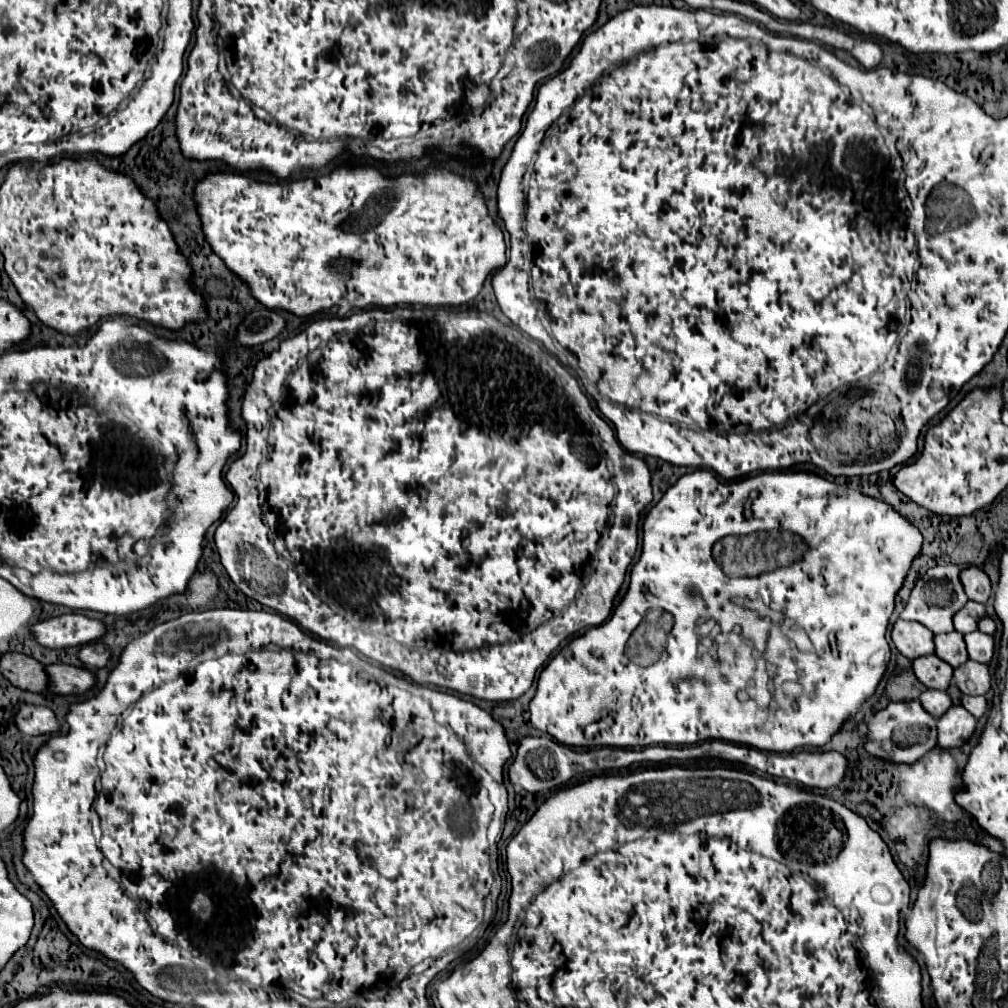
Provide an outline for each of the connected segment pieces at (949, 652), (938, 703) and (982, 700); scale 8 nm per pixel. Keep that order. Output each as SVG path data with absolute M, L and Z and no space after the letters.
M952 631L944 635L936 635L934 643L936 643L936 655L948 661L952 667L960 667L970 659L962 633Z
M936 689L924 691L920 695L920 701L924 709L928 709L928 713L932 713L934 717L942 717L942 713L946 713L952 707L952 697L946 691L936 691Z
M964 695L962 697L962 705L974 715L974 717L984 717L986 711L988 711L988 699L986 697L970 697L970 695Z

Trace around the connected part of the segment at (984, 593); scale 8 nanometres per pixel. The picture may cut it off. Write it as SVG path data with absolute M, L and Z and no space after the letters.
M968 567L960 573L964 591L968 593L968 599L978 601L978 603L986 603L990 597L990 579L984 573L982 567Z

